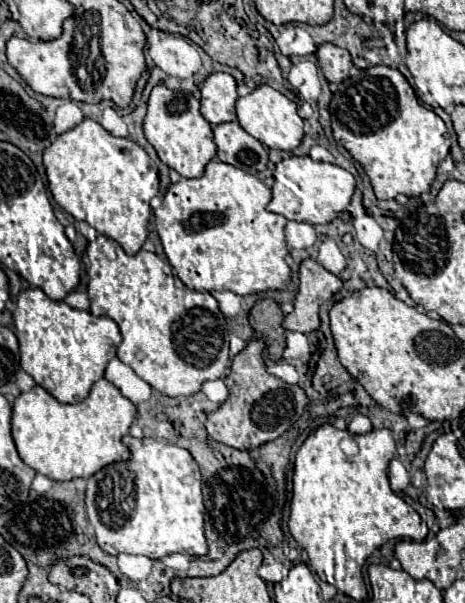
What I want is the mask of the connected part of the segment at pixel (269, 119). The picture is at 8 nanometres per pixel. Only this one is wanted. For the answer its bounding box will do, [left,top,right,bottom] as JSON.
[236,85,304,151]

